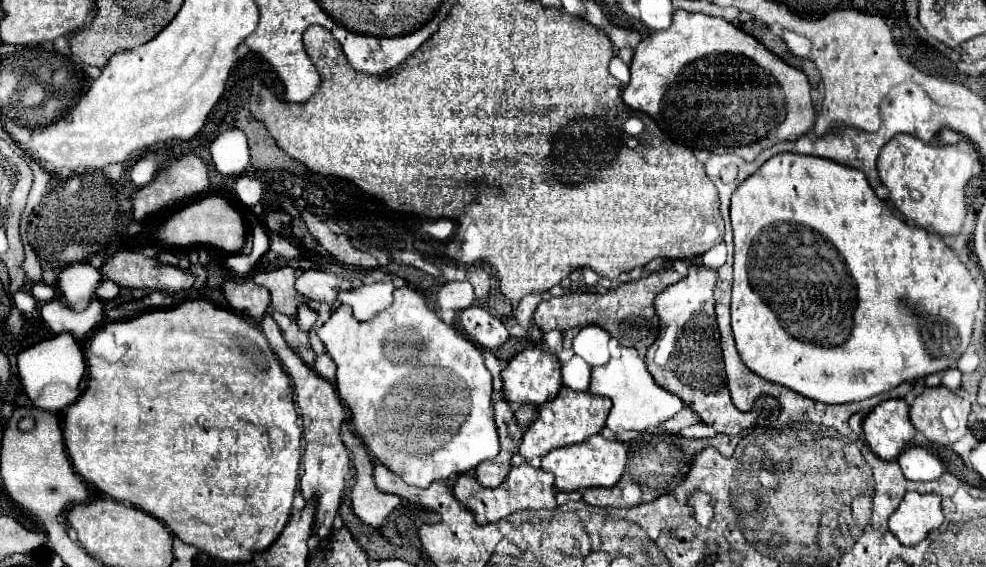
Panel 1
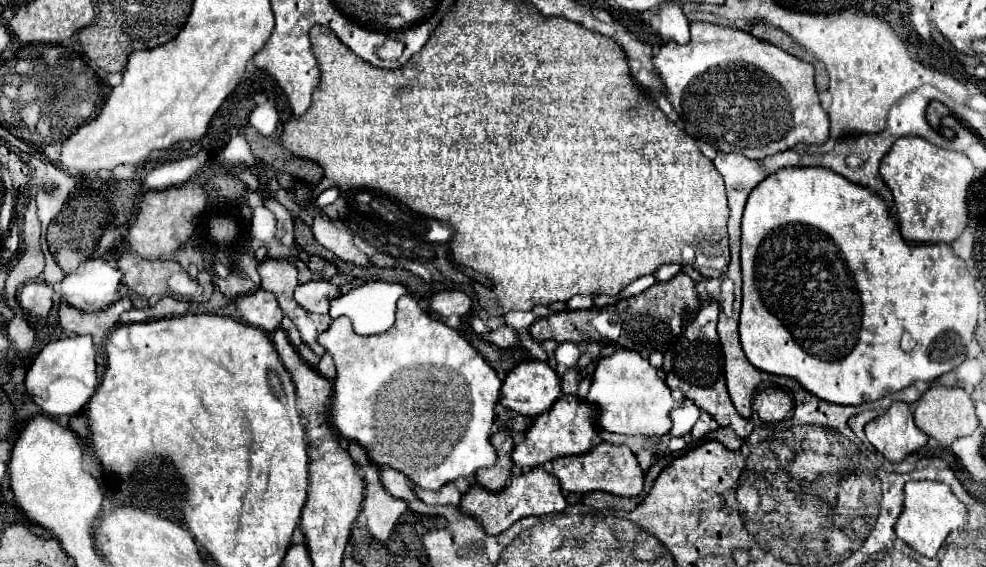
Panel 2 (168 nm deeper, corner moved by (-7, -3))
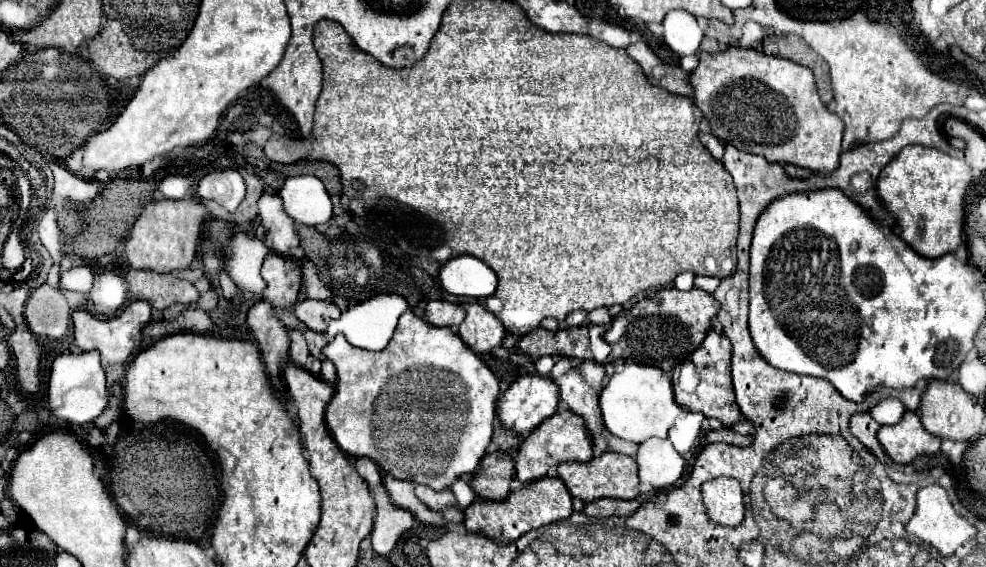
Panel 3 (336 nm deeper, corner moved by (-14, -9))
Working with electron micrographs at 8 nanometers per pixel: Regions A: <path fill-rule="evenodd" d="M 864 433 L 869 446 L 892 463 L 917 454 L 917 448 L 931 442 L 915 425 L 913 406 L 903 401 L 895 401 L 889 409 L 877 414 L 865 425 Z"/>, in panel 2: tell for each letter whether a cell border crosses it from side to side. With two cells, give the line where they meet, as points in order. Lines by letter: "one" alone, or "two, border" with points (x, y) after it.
A: one

